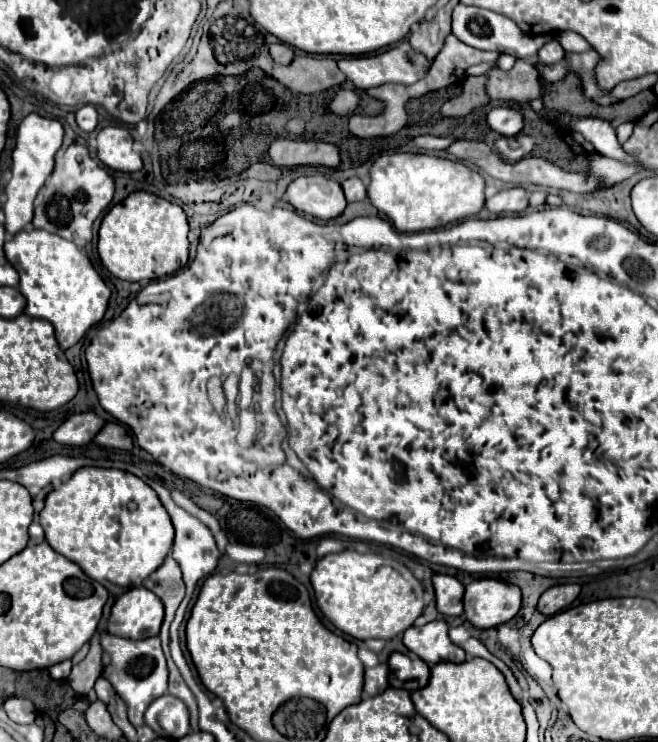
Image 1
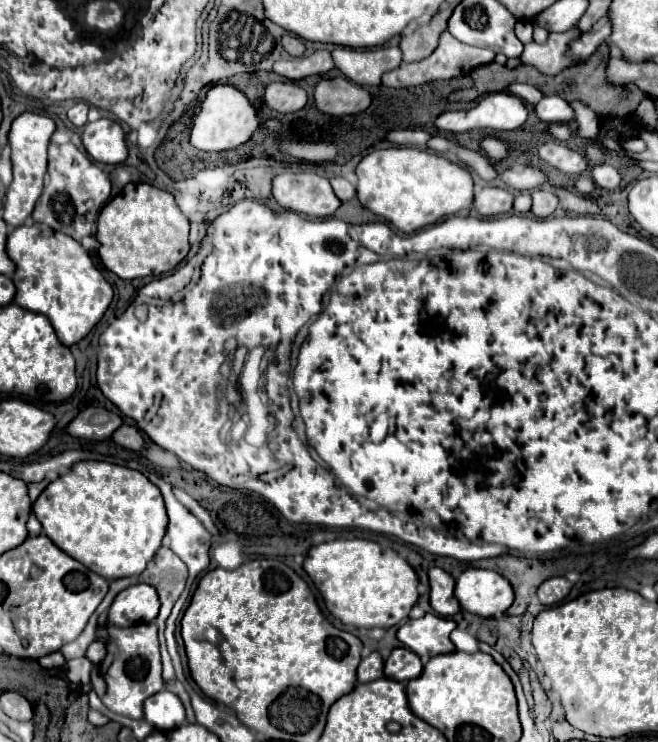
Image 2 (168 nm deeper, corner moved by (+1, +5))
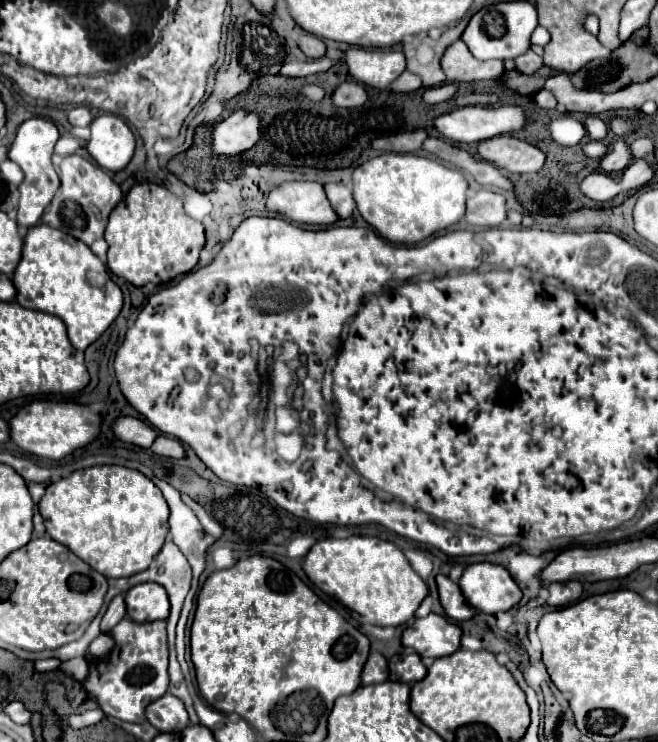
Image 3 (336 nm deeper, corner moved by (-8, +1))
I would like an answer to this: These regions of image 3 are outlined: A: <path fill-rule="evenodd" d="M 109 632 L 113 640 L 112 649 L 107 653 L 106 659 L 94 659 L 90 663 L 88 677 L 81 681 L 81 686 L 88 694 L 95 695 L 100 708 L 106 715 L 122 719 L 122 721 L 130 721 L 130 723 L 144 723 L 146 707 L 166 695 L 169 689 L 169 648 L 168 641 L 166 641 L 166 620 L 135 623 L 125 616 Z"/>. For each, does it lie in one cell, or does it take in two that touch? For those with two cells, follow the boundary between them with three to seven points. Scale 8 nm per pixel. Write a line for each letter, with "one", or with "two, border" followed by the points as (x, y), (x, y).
A: one

